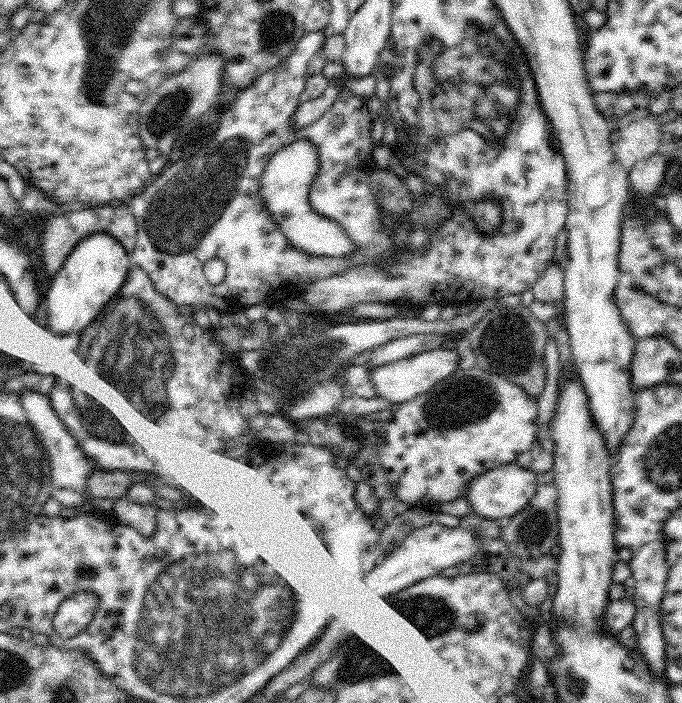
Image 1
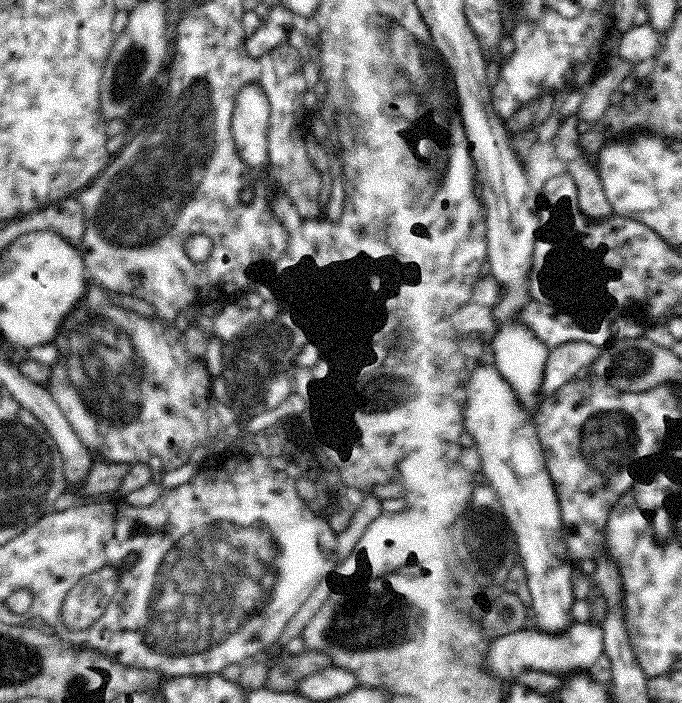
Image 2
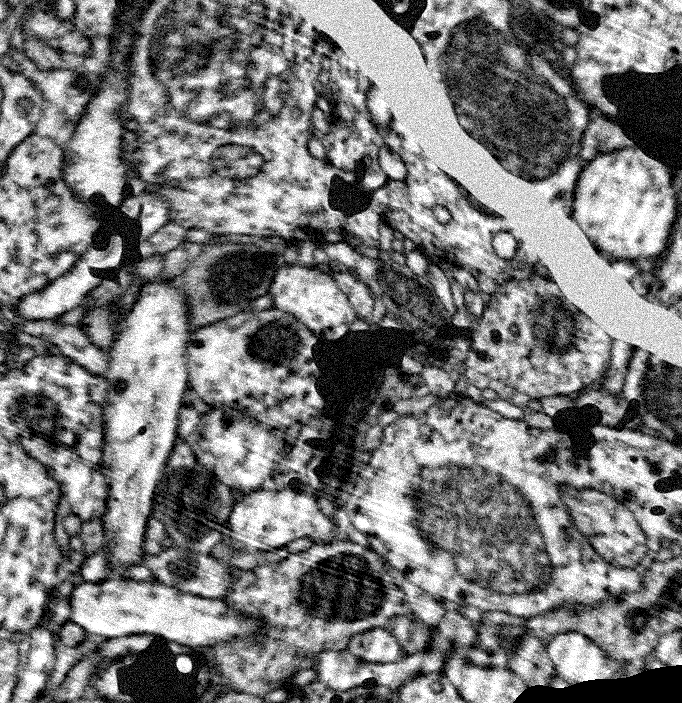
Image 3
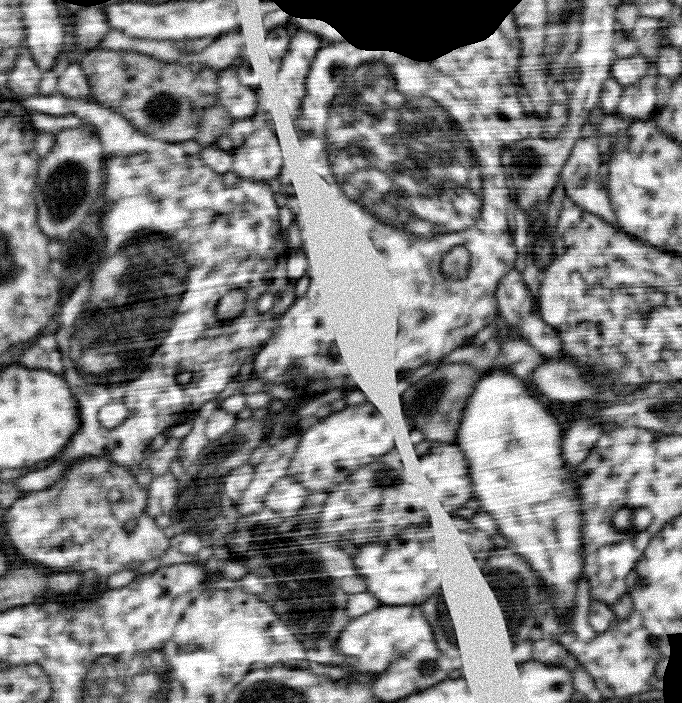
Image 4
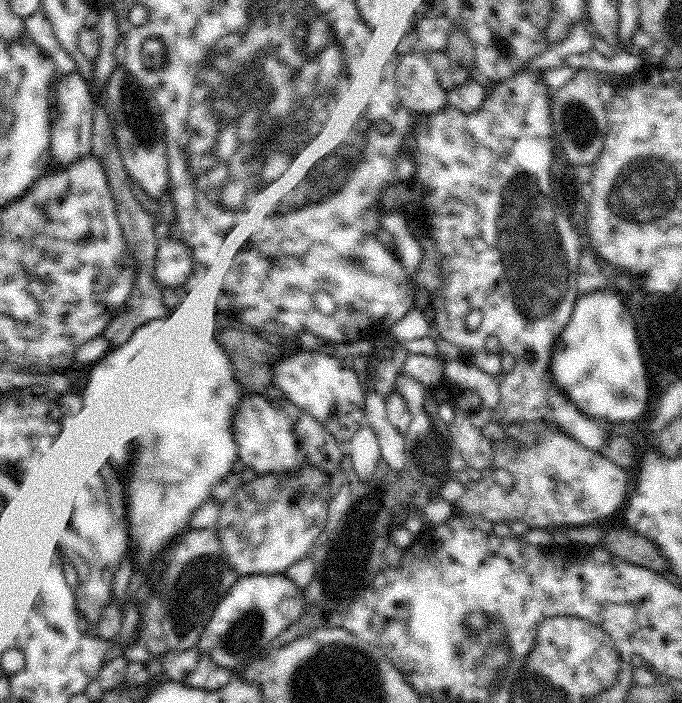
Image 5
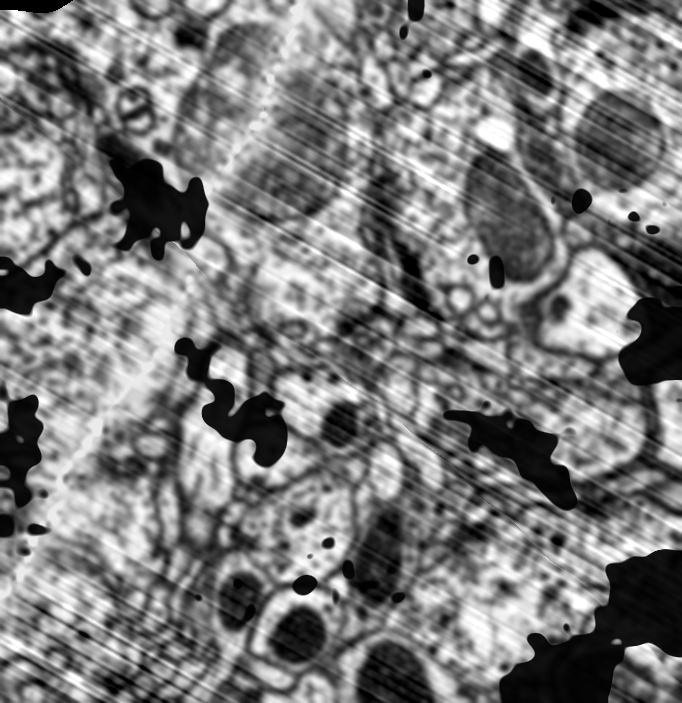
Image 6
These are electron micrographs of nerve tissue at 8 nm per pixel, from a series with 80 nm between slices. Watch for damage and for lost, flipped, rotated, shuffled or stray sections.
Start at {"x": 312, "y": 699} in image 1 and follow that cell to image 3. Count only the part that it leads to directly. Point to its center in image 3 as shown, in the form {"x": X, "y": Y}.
{"x": 413, "y": 639}

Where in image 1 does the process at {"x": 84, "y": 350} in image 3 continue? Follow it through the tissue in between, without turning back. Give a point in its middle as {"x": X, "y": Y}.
{"x": 652, "y": 360}

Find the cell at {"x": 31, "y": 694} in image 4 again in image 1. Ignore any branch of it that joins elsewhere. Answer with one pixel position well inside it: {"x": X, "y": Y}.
{"x": 73, "y": 615}

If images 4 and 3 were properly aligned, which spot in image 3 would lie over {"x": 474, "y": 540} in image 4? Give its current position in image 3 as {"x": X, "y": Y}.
{"x": 201, "y": 432}

